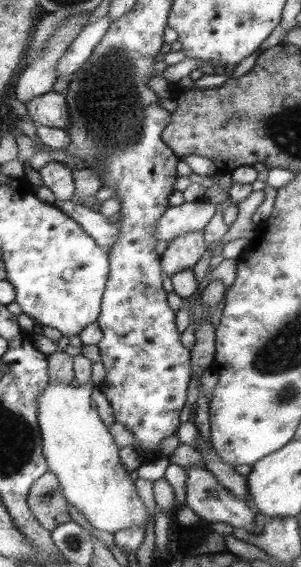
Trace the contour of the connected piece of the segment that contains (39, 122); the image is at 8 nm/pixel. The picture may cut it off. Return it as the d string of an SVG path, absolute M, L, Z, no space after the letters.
M50 91L27 102L27 116L31 117L36 126L66 129L71 122L68 108L64 95Z

